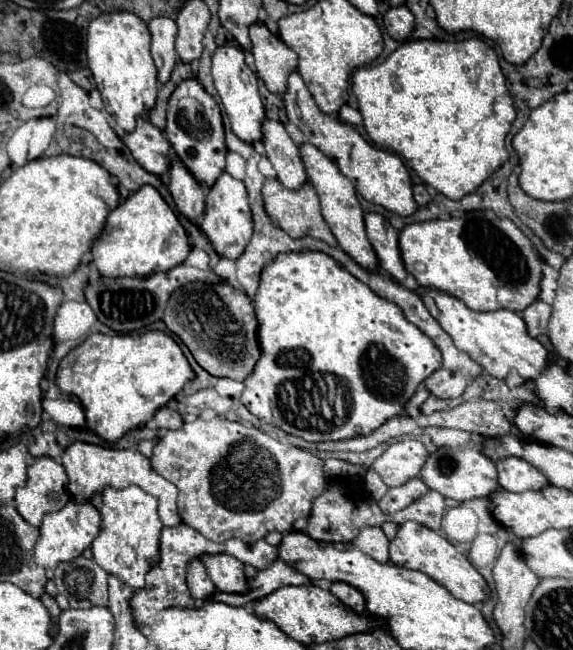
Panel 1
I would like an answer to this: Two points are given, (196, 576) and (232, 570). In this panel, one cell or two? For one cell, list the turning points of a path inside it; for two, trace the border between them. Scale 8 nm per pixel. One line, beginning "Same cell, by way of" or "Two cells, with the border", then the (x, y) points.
Two cells, with the border (200, 558), (201, 562), (203, 562), (203, 564), (205, 565), (209, 578), (215, 583), (216, 591)

